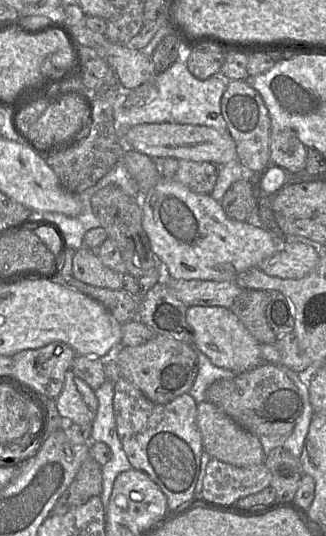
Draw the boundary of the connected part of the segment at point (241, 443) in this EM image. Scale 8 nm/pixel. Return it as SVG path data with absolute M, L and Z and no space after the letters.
M197 403L197 424L202 435L203 448L211 458L240 468L264 463L266 455L259 437L243 429L213 403Z

